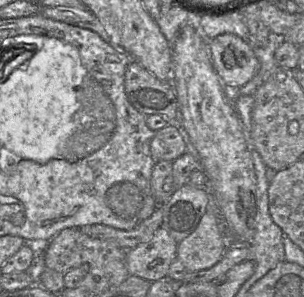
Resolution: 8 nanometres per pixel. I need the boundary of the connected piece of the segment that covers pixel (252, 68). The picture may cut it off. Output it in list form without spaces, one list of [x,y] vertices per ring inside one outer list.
[[[220,34],[211,40],[214,69],[220,79],[231,87],[242,87],[259,71],[260,62],[254,51],[235,34]]]

